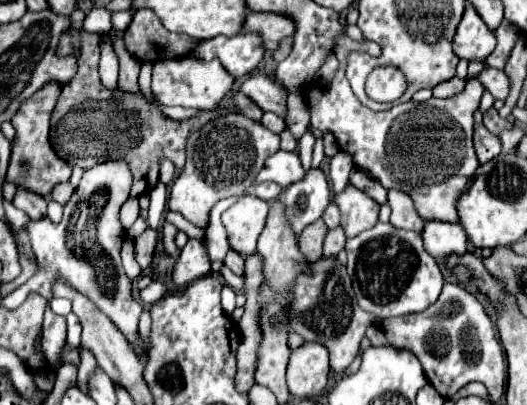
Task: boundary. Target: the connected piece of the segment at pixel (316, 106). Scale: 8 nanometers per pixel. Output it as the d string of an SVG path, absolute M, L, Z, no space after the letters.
M339 34L335 36L335 44L333 44L333 52L339 60L339 68L335 72L335 78L331 80L329 86L321 86L321 84L311 84L305 90L305 98L309 104L309 112L311 112L311 126L319 128L321 132L333 132L335 140L339 144L339 148L343 152L349 152L355 166L361 170L367 170L375 180L379 180L383 184L383 188L395 188L395 190L403 190L413 198L415 210L423 220L443 220L443 222L457 222L457 210L455 210L455 198L459 198L459 194L467 188L473 172L479 166L479 160L475 156L473 150L473 112L479 108L479 100L483 94L483 84L479 82L479 78L473 78L467 82L465 90L457 96L451 98L429 98L425 102L407 102L407 104L397 104L391 110L385 112L373 112L367 110L365 106L361 106L361 102L355 98L347 78L345 78L345 66L347 66L347 54L351 50L355 50L355 46L359 50L369 52L371 56L379 56L381 50L375 42L371 40L353 40L347 34Z

